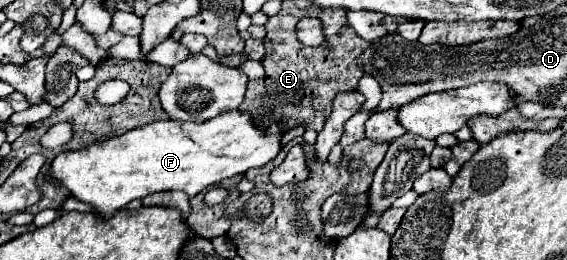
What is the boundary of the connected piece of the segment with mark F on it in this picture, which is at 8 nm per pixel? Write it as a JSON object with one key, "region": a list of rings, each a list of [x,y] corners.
{"region":[[[242,110],[220,112],[218,116],[206,122],[178,122],[178,120],[158,120],[146,126],[140,126],[124,136],[116,136],[112,140],[104,140],[100,144],[92,144],[80,152],[62,152],[56,156],[48,170],[48,178],[60,182],[70,194],[82,202],[94,206],[98,214],[110,218],[114,212],[122,210],[130,200],[144,198],[154,192],[164,190],[182,190],[188,196],[196,196],[198,192],[210,188],[212,184],[244,174],[250,168],[262,168],[270,160],[278,156],[282,148],[282,124],[272,124],[268,130],[256,128],[252,116]]]}

